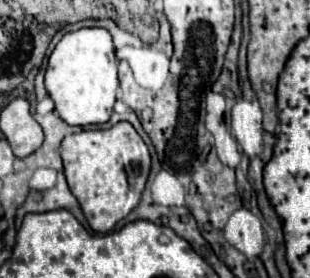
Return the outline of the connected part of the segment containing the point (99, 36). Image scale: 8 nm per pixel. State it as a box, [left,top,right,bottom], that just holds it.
[45,27,119,127]

